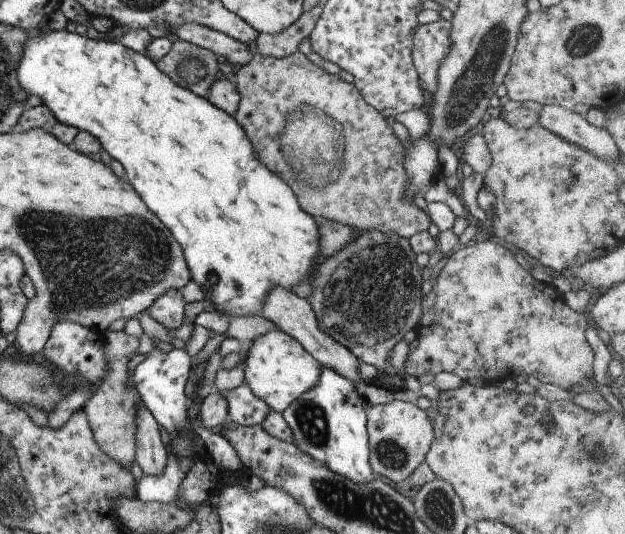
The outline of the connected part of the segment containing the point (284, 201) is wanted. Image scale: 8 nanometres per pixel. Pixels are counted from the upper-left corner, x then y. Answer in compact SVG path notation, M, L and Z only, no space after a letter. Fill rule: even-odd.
M39 29L35 31L27 31L26 41L22 45L22 55L16 67L16 79L18 85L22 87L22 91L26 91L28 95L36 95L40 99L40 103L56 117L56 121L60 121L62 125L70 125L76 129L84 129L86 133L90 133L92 137L98 139L100 147L114 159L118 161L124 171L126 171L126 179L130 183L130 187L134 187L136 195L144 201L144 205L148 207L148 211L152 211L160 223L170 231L170 235L182 249L186 267L190 272L191 280L194 281L204 292L203 302L207 309L214 311L222 311L229 318L233 316L254 316L262 309L262 301L268 295L268 291L272 287L282 287L291 291L294 285L300 284L303 280L308 279L313 271L311 266L318 261L318 223L312 215L304 213L292 193L292 189L274 173L270 173L252 153L252 145L248 141L242 127L236 123L236 120L222 109L212 105L204 97L194 95L192 91L184 91L178 84L172 83L170 77L165 73L160 73L155 62L150 58L134 53L131 49L120 45L116 41L104 42L102 40L94 40L88 36L80 36L74 31L46 31L42 33ZM217 275L217 282L210 284L210 279Z

